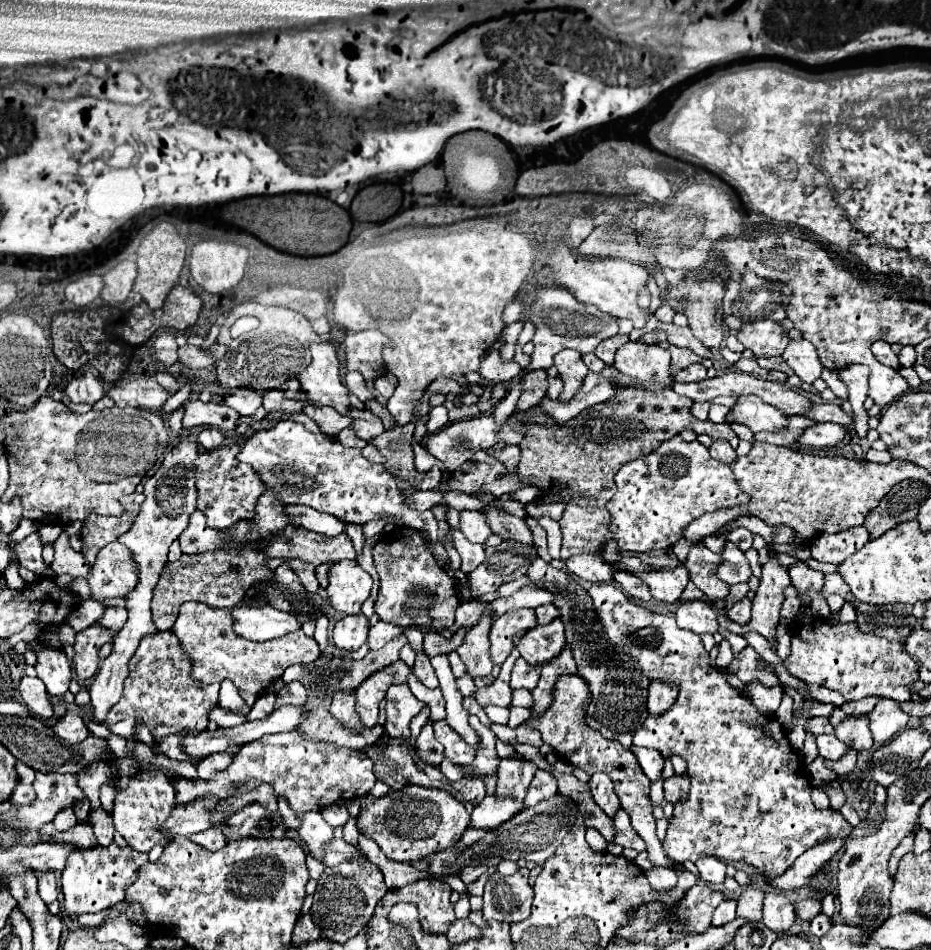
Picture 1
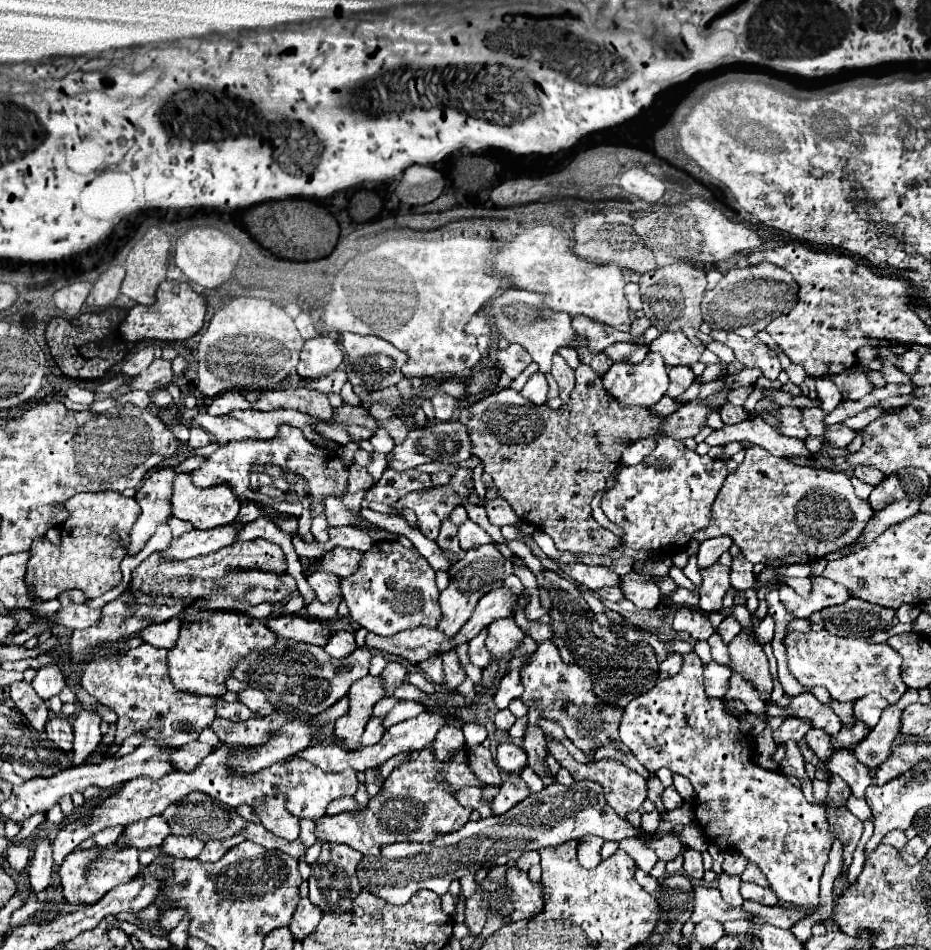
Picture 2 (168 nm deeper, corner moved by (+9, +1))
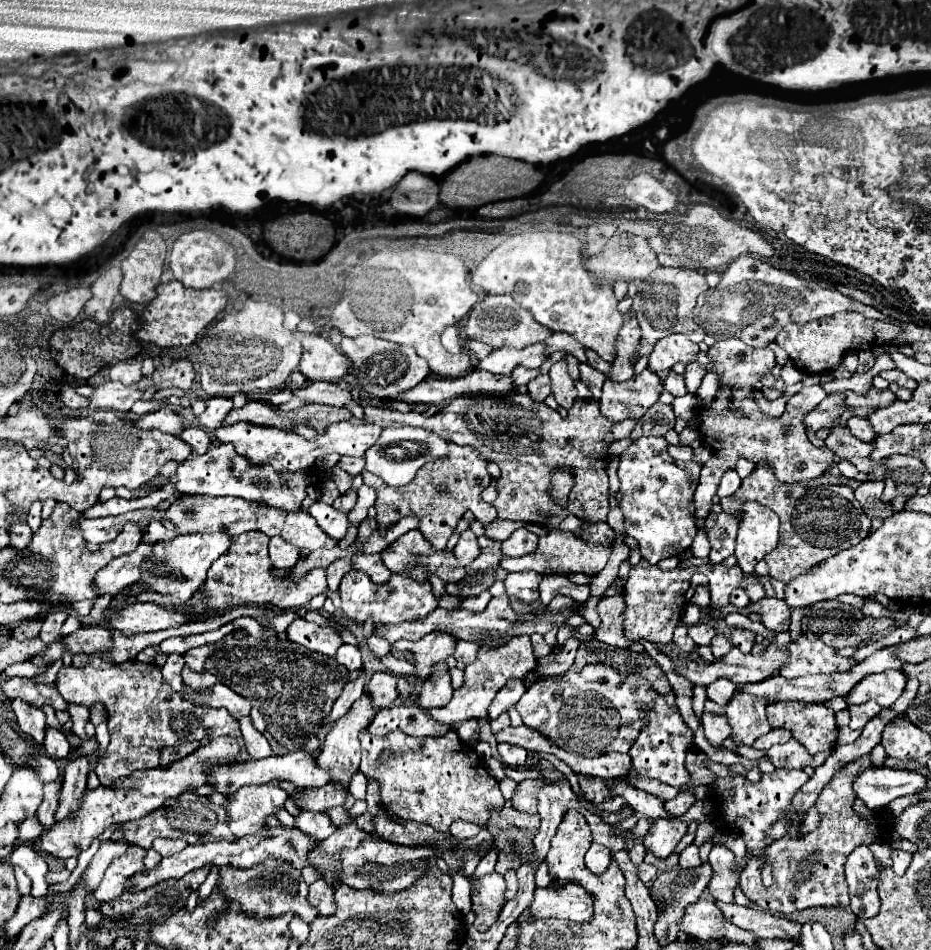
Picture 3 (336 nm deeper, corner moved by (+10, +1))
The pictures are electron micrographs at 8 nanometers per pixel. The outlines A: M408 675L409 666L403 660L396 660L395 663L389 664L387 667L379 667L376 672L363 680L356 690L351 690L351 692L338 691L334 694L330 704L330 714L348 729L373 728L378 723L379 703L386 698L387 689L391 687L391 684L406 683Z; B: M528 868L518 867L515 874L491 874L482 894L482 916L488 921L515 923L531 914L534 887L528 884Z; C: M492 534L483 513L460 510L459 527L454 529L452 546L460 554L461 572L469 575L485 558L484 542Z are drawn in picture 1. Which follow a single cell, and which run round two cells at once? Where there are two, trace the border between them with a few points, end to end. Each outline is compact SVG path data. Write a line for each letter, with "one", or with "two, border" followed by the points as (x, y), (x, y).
A: two, border (354, 691), (355, 710), (364, 726)
B: one
C: two, border (457, 529), (468, 541), (483, 544)

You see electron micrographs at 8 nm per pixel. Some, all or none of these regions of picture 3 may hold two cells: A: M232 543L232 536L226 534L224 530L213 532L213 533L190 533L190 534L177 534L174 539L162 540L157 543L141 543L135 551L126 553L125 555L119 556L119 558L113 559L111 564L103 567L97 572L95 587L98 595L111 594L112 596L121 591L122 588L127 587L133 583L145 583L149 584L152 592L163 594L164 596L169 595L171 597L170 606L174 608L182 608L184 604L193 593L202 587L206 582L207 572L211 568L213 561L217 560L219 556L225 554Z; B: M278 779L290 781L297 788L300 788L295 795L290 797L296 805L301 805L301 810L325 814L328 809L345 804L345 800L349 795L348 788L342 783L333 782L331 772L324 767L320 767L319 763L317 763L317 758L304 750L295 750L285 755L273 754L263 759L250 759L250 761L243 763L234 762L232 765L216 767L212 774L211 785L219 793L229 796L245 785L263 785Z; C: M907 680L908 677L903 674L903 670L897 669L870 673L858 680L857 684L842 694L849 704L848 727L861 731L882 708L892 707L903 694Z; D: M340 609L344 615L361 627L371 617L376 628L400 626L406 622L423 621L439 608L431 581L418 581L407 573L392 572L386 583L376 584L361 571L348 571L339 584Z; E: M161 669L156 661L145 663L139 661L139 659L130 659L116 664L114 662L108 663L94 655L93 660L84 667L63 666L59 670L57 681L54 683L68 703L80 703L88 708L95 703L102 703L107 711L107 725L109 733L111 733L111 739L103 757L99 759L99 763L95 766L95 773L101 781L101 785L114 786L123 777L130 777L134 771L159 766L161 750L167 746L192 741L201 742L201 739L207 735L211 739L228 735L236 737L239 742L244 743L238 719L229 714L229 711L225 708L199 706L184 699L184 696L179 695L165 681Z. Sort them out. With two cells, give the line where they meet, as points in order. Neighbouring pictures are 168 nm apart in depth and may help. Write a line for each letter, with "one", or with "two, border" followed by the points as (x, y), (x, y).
A: two, border (156, 543), (149, 557), (141, 566), (140, 581)
B: two, border (331, 779), (320, 786), (310, 785), (300, 788)
C: two, border (849, 706), (872, 699), (881, 708)
D: one
E: one

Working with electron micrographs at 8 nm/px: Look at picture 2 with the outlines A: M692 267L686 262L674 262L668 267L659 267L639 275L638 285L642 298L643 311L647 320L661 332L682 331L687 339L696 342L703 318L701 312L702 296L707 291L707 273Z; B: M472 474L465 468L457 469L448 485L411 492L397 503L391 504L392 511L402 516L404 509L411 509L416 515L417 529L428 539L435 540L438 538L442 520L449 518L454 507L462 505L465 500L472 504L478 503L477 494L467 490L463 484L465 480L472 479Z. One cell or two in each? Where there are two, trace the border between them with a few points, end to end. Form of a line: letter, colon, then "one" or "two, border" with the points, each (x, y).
A: one
B: one

